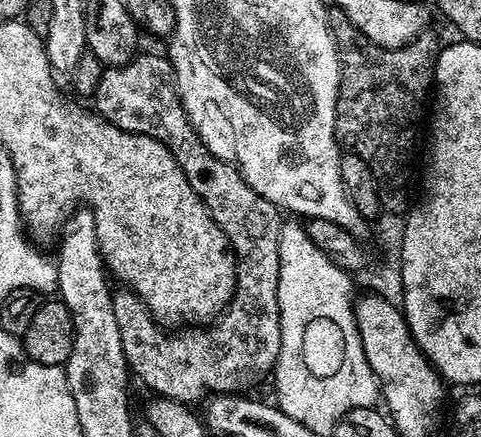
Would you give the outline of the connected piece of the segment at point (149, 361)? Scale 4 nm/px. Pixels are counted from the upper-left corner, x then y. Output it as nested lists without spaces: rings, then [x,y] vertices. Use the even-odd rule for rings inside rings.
[[[139,52],[123,66],[106,67],[93,97],[93,110],[100,118],[117,128],[134,134],[147,134],[171,149],[171,155],[186,169],[189,184],[198,192],[203,203],[213,208],[214,220],[225,232],[227,243],[235,253],[235,291],[227,309],[214,322],[202,328],[179,328],[174,332],[168,332],[156,322],[154,316],[147,311],[147,305],[132,290],[116,289],[111,299],[113,316],[117,316],[117,332],[121,332],[121,348],[125,348],[128,371],[134,377],[136,374],[152,390],[152,395],[171,398],[175,402],[196,404],[199,401],[202,403],[208,396],[246,391],[250,382],[257,381],[262,374],[270,375],[275,369],[275,362],[281,352],[281,316],[277,304],[281,211],[278,206],[253,192],[253,188],[245,184],[243,177],[228,162],[213,156],[213,152],[205,148],[179,102],[179,91],[175,88],[171,63],[162,53],[159,54]]]

